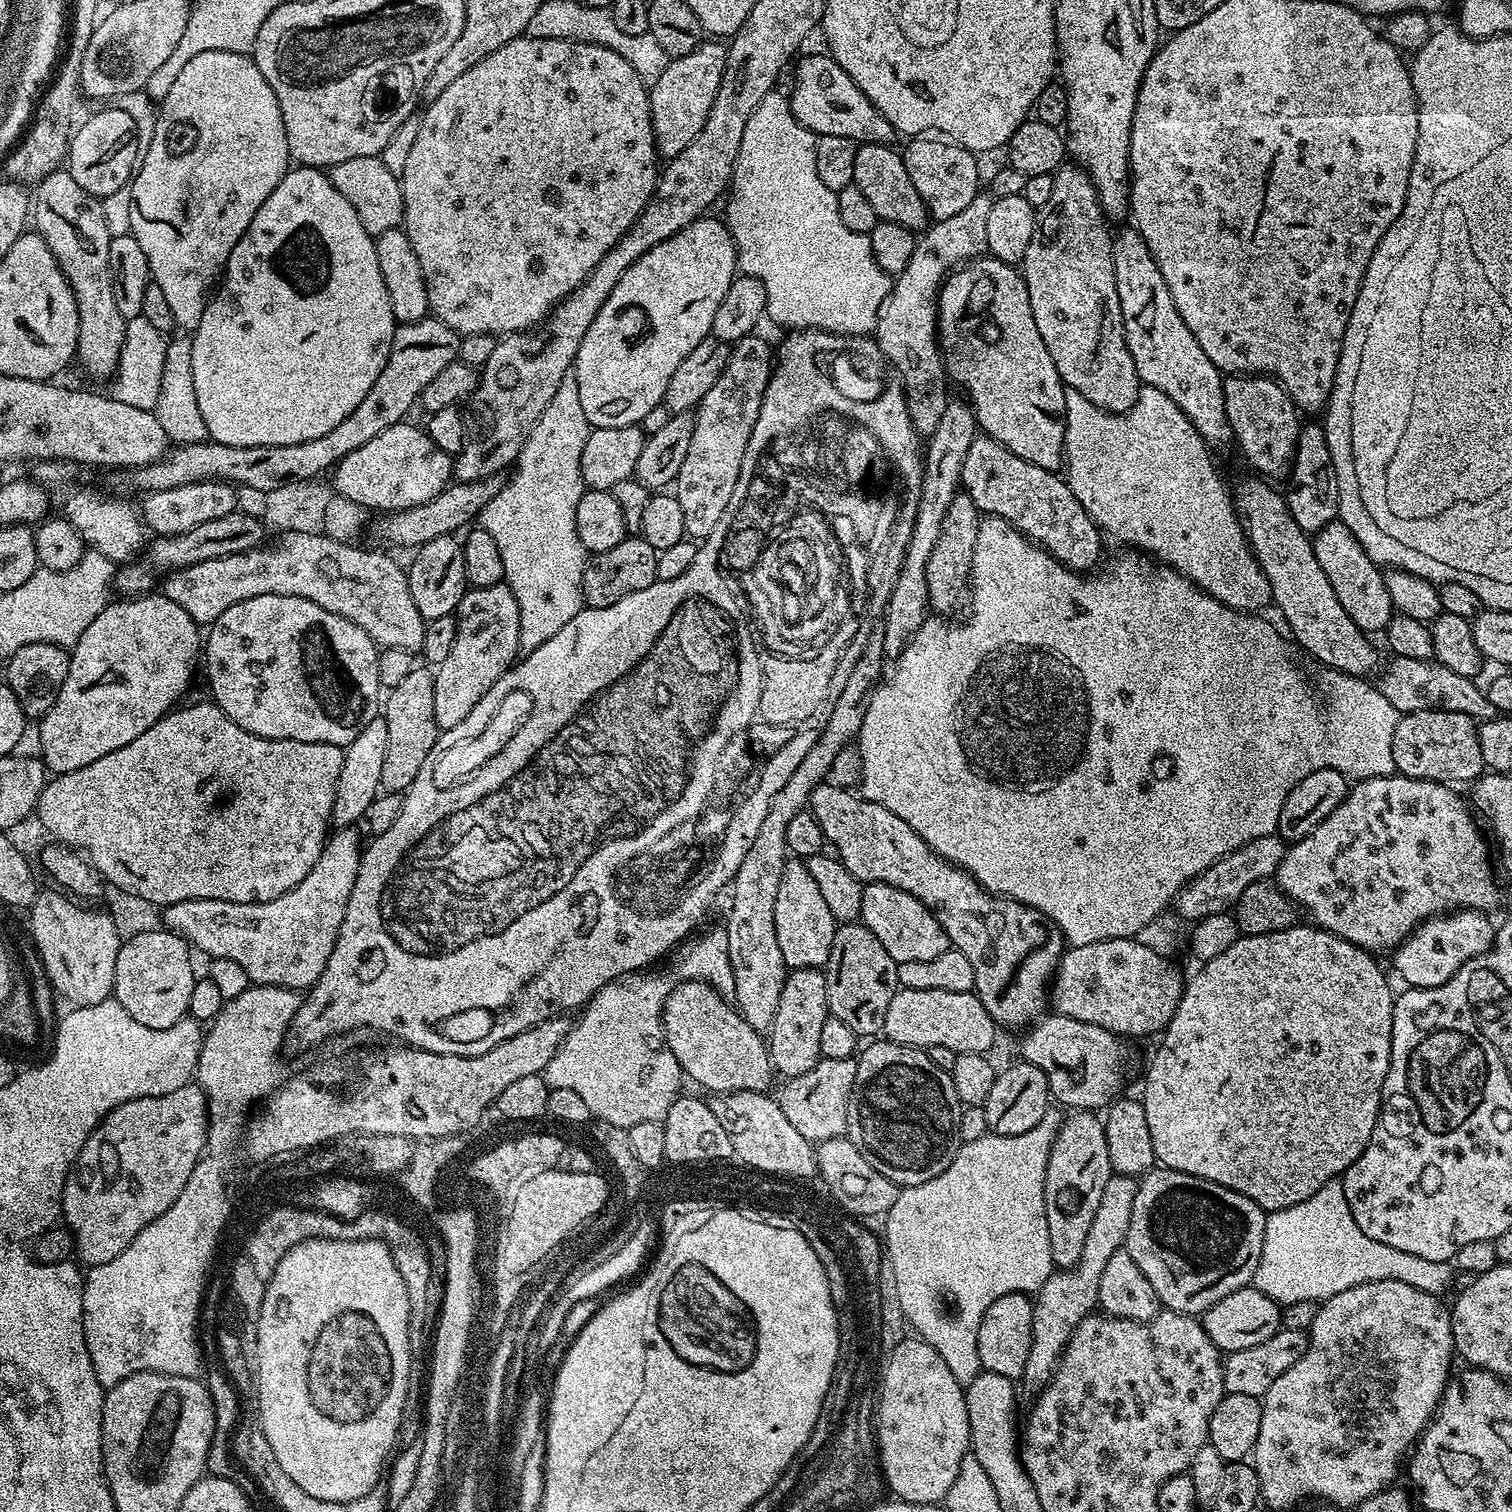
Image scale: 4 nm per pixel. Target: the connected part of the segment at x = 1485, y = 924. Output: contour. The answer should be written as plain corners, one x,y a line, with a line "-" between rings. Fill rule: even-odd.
1472,908
1461,909
1442,916
1429,916
1412,932
1411,936
1395,949
1391,957
1396,972
1410,988
1433,988
1442,986
1462,970
1470,958
1492,948
1497,925
1493,917

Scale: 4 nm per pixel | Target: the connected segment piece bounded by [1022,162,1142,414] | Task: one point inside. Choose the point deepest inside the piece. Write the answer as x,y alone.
1069,269

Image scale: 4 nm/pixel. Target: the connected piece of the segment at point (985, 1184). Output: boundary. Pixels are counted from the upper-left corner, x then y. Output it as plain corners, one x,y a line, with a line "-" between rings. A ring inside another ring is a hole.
1049,1110
1034,1126
1034,1130
1026,1130
1026,1134
1014,1134
1013,1136
993,1136
991,1134
978,1138
969,1144
961,1143
956,1152
954,1162
938,1178
930,1178
930,1182
915,1184
909,1188
901,1187
898,1198
894,1198
894,1206
883,1217
884,1236
882,1232
882,1244
886,1249
886,1258
891,1266
894,1266
895,1281
898,1282
899,1305
910,1325
911,1331
921,1340
925,1340
934,1350
938,1350
938,1355
946,1366
950,1366
950,1374
958,1378
958,1382
967,1386
974,1382
981,1374
980,1359
978,1358
978,1326
982,1322
982,1314
994,1298
1002,1298
1002,1294
1014,1294
1022,1292
1025,1294
1035,1294
1040,1291
1040,1287
1050,1278
1054,1271
1052,1255
1050,1254
1050,1230
1046,1226
1046,1202
1044,1201
1044,1183
1046,1182
1046,1162
1050,1158
1050,1150
1054,1146
1054,1138
1058,1134
1062,1123
1061,1113
1056,1110
-
952,1299
952,1312
948,1312
947,1300

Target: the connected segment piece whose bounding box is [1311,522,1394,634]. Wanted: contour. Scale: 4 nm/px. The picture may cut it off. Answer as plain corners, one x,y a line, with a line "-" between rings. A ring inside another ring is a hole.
1333,522
1322,531
1311,537
1314,558
1318,558
1318,566
1326,574
1338,602
1342,602
1342,610
1354,618
1354,622
1365,634
1383,633
1392,621
1394,609
1390,602
1390,593
1386,591
1384,572
1381,565
1374,563
1362,550
1362,542
1350,534
1345,524

